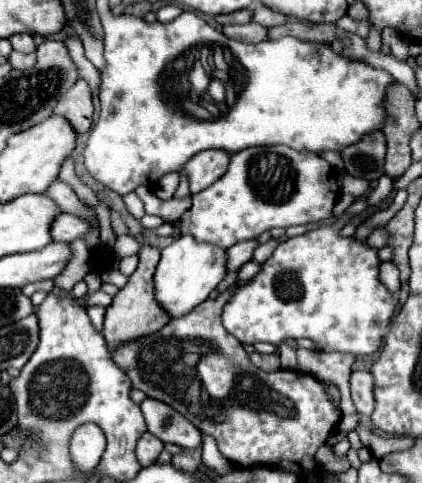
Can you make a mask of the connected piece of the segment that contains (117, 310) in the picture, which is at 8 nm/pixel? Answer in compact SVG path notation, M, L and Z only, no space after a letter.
M142 247L138 257L140 257L138 269L130 275L128 283L116 293L116 297L112 299L112 303L106 309L102 335L106 339L106 345L108 345L110 353L114 353L120 345L126 345L130 341L136 341L140 337L146 337L146 335L152 335L152 333L160 331L170 321L166 317L166 313L162 313L162 309L158 309L158 303L154 301L152 275L154 275L154 265L158 263L160 251L154 249L154 247Z

